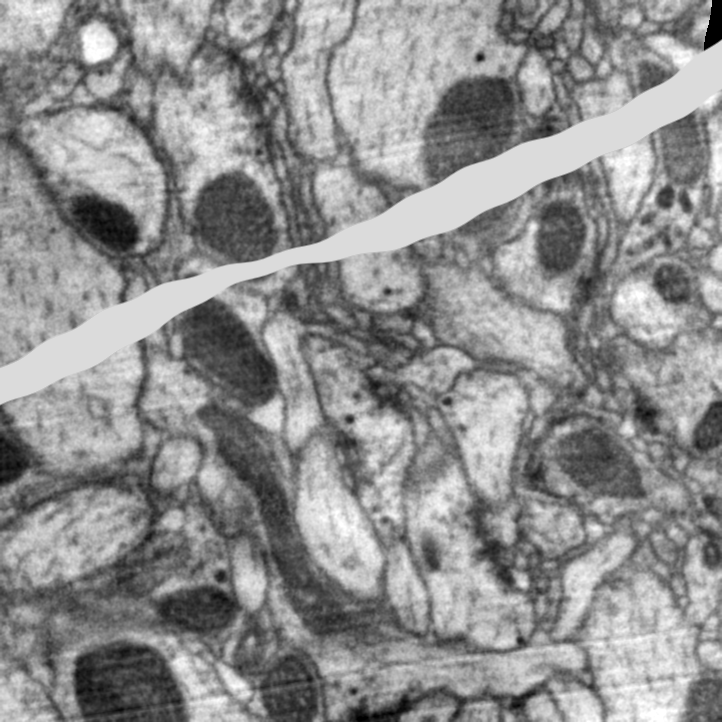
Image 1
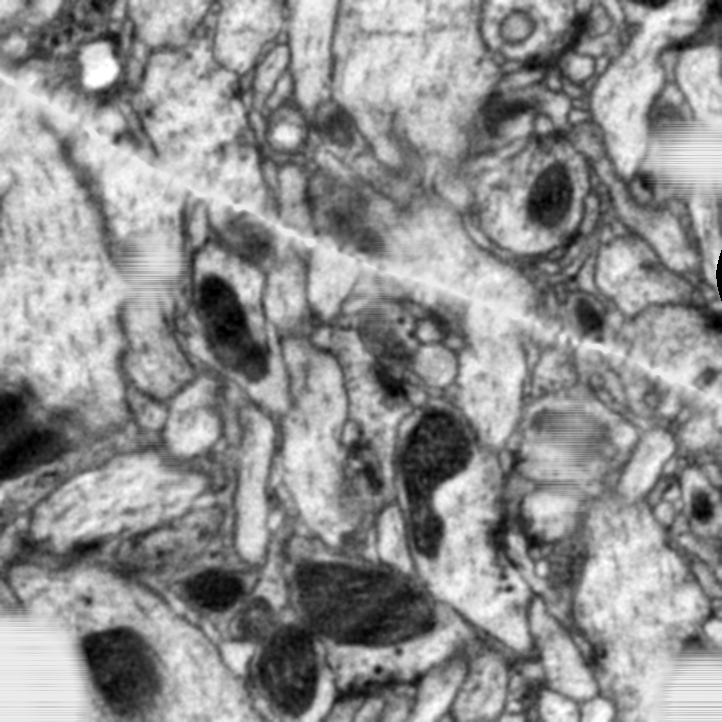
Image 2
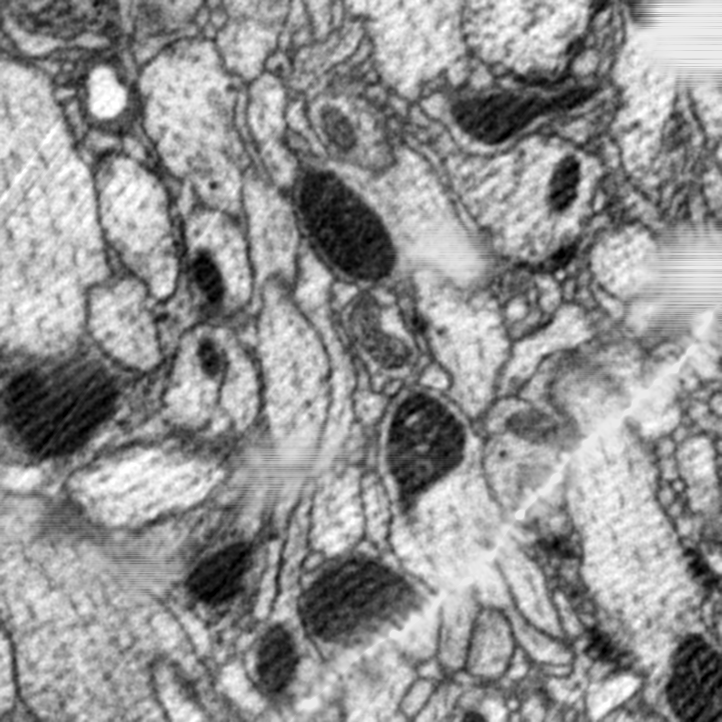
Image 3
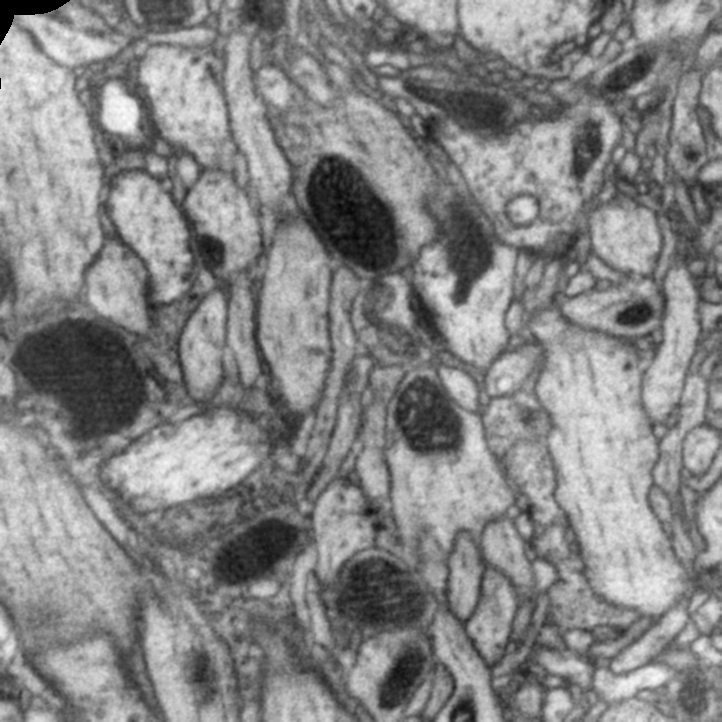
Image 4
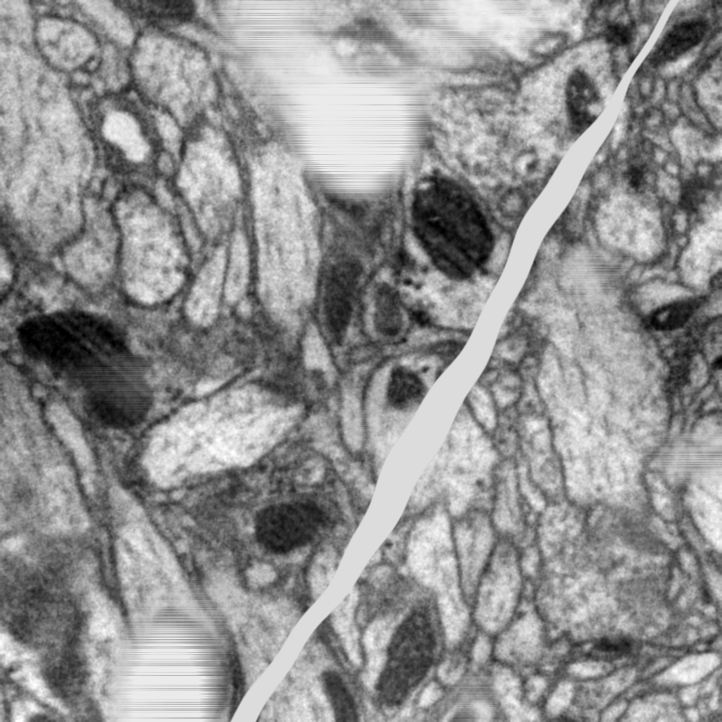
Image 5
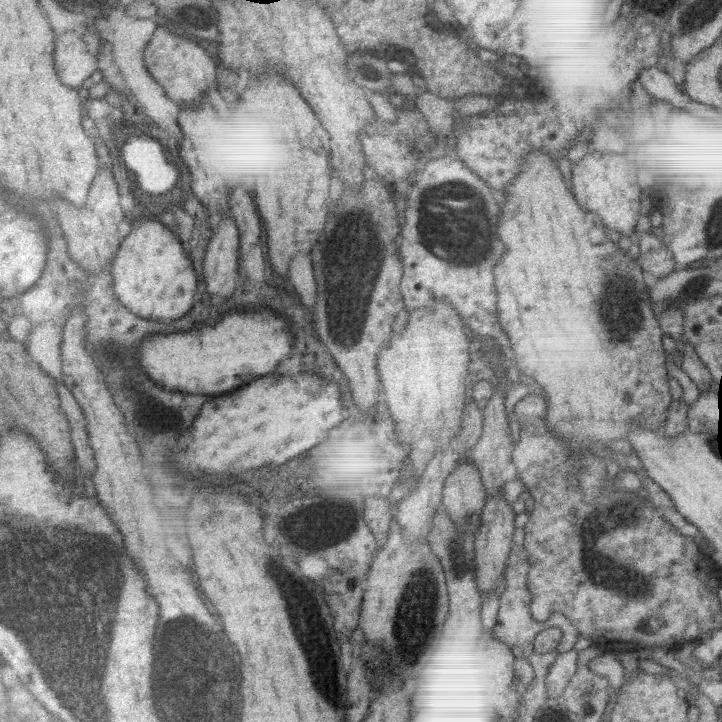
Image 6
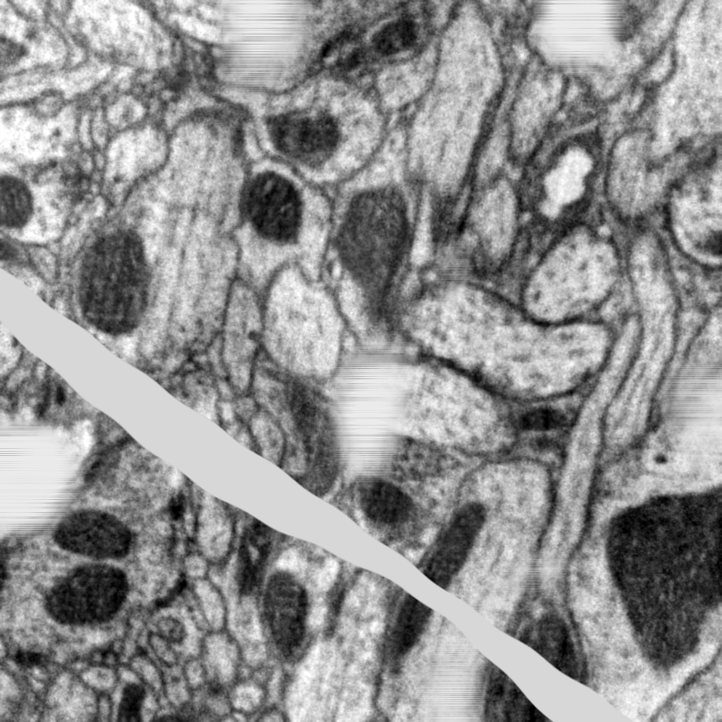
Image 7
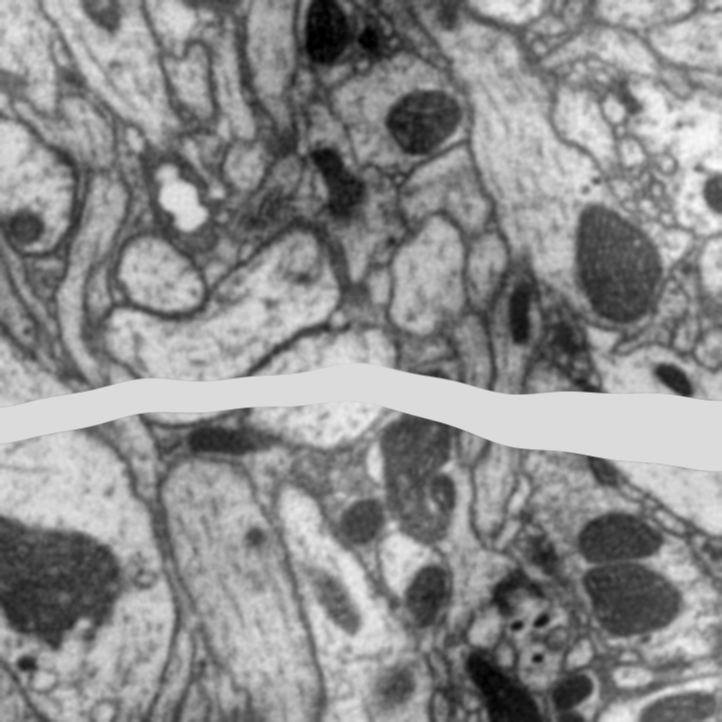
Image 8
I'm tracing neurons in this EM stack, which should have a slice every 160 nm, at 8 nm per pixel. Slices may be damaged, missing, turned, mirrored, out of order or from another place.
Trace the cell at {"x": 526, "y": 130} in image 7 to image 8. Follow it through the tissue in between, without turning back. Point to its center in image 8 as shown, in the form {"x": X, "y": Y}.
{"x": 190, "y": 80}

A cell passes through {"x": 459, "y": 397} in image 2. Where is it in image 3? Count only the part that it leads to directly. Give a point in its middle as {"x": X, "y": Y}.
{"x": 464, "y": 332}

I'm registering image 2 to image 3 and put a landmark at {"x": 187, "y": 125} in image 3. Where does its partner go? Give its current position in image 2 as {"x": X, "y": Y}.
{"x": 185, "y": 117}

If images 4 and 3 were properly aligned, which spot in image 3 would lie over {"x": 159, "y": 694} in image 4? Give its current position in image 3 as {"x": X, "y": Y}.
{"x": 154, "y": 699}

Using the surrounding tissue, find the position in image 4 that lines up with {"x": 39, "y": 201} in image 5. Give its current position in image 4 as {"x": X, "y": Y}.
{"x": 49, "y": 207}

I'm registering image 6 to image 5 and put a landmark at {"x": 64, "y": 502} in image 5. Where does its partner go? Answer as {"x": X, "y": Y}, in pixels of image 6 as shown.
{"x": 72, "y": 507}

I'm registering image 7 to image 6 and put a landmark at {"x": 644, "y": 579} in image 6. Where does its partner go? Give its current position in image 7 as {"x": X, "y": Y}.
{"x": 67, "y": 593}

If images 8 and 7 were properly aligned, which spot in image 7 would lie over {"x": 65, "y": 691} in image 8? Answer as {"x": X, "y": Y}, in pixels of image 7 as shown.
{"x": 673, "y": 636}

